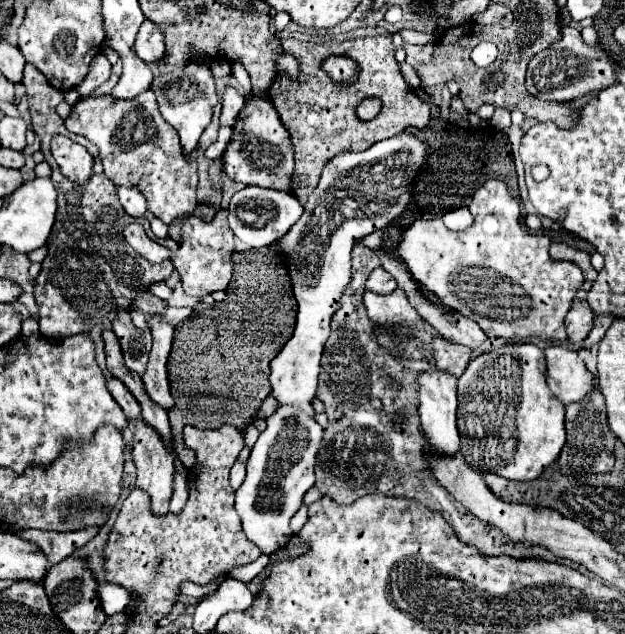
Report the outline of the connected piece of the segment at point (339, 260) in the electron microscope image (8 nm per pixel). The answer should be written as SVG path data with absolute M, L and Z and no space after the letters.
M400 132L386 140L380 140L378 144L370 146L364 152L356 152L356 154L346 152L330 160L330 164L326 164L320 176L318 186L304 204L304 214L294 224L294 228L290 228L290 232L282 240L278 240L280 252L288 256L286 266L290 266L292 288L298 302L298 318L292 338L286 342L280 354L270 362L270 370L272 370L270 396L276 400L276 412L266 418L266 430L258 436L258 442L254 444L252 454L246 462L246 480L236 490L236 512L242 518L242 528L246 536L264 538L264 542L288 542L292 538L292 530L288 522L292 514L302 506L304 494L316 482L314 480L316 454L324 438L324 428L314 420L312 400L316 398L318 392L318 376L322 372L320 360L324 354L324 344L330 336L330 322L332 316L338 312L342 292L350 282L352 248L364 236L388 228L408 210L412 202L414 180L418 176L418 170L426 162L428 154L430 154L430 146L424 140L420 140L410 132Z

